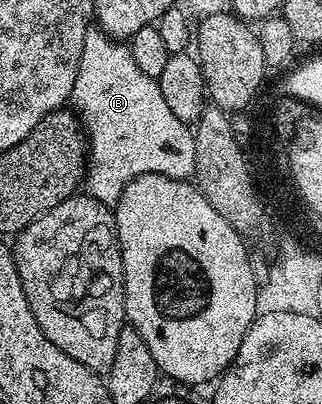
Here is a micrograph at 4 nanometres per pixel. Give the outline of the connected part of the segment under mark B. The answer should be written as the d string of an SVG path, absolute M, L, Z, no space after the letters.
M89 28L86 32L86 40L82 44L82 60L78 64L78 72L74 76L74 88L72 89L71 105L74 107L75 113L82 119L82 125L86 131L88 139L88 168L86 171L86 192L94 200L98 200L102 204L115 207L116 201L122 196L122 192L126 188L126 184L130 184L130 180L134 180L143 174L157 174L158 176L170 176L171 178L179 178L188 180L193 177L195 172L194 162L194 144L193 131L190 129L189 123L178 120L178 116L174 116L174 112L170 112L170 107L166 105L166 99L162 96L162 88L159 81L150 76L145 76L138 64L134 64L134 56L130 56L127 45L123 41L110 38L103 30L99 28Z

